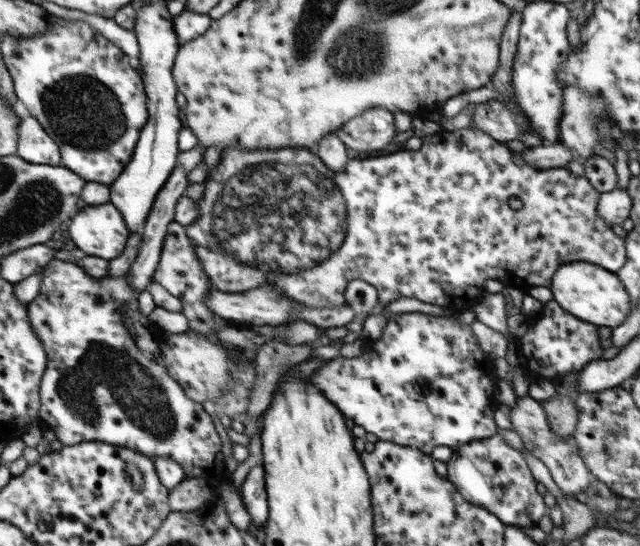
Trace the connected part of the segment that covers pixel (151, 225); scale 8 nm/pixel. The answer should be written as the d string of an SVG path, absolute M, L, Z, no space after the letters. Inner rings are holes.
M178 166L177 171L174 172L174 175L170 176L165 187L161 188L161 194L157 195L156 204L154 204L153 209L146 220L146 226L143 228L142 232L142 246L140 247L134 262L131 264L128 273L130 274L130 278L128 278L130 285L134 286L138 292L147 289L152 282L152 275L154 275L157 268L168 225L174 221L175 218L176 202L185 194L185 190L189 186L188 174L189 172L186 172L182 166Z

